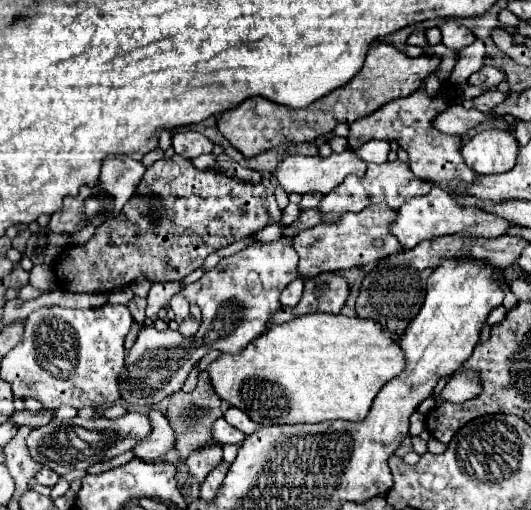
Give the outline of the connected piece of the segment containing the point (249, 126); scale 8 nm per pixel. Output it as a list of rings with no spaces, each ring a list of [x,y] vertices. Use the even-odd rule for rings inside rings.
[[[374,44],[366,56],[364,68],[350,80],[348,86],[338,88],[322,96],[308,108],[300,110],[292,110],[266,98],[252,96],[238,108],[224,112],[218,118],[218,130],[244,156],[258,156],[260,152],[266,152],[284,142],[314,142],[316,138],[332,132],[336,124],[352,124],[354,120],[376,112],[390,100],[410,96],[424,84],[428,76],[438,70],[438,64],[440,56],[424,54],[418,58],[410,58],[390,44]]]

